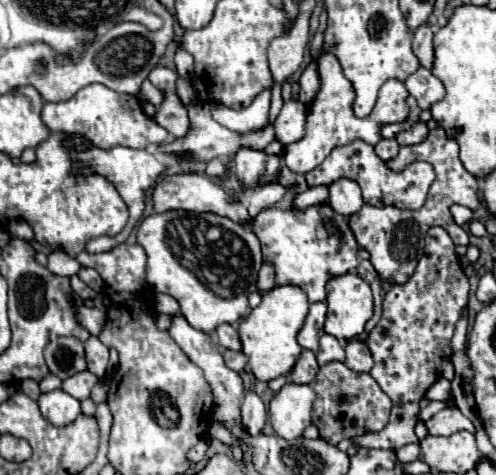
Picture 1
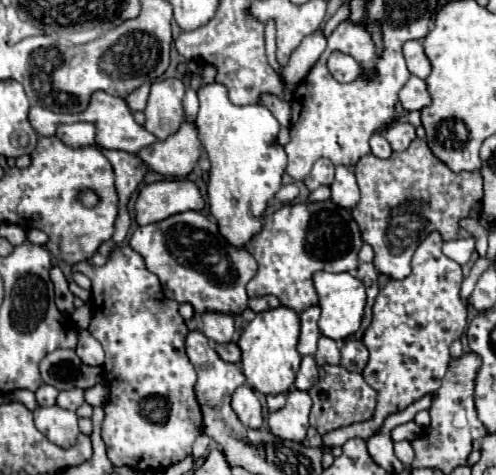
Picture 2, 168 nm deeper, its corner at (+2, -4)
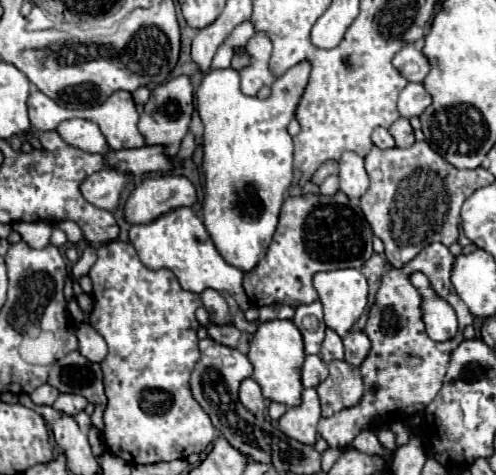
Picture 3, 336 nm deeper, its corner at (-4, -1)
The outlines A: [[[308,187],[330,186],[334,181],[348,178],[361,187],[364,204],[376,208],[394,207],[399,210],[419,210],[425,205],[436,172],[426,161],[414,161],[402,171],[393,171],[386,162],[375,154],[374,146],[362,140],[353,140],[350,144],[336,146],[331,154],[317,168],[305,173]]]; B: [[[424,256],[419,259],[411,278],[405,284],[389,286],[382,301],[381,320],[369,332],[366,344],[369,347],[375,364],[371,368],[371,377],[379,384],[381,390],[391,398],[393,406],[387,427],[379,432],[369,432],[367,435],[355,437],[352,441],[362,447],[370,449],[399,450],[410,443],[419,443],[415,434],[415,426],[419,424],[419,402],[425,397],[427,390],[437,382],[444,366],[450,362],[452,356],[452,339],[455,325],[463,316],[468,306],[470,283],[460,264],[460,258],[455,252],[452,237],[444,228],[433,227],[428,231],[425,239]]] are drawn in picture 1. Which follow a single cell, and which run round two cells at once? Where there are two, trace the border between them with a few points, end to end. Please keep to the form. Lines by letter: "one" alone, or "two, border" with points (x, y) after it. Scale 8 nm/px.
A: one
B: one

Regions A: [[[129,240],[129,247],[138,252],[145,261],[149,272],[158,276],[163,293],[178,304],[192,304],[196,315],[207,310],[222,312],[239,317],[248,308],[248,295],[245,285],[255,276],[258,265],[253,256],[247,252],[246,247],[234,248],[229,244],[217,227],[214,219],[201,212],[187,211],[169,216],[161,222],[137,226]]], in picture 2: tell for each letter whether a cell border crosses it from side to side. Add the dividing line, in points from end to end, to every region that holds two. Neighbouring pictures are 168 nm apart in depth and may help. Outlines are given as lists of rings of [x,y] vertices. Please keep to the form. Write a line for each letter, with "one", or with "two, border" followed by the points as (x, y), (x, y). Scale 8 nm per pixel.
A: one

